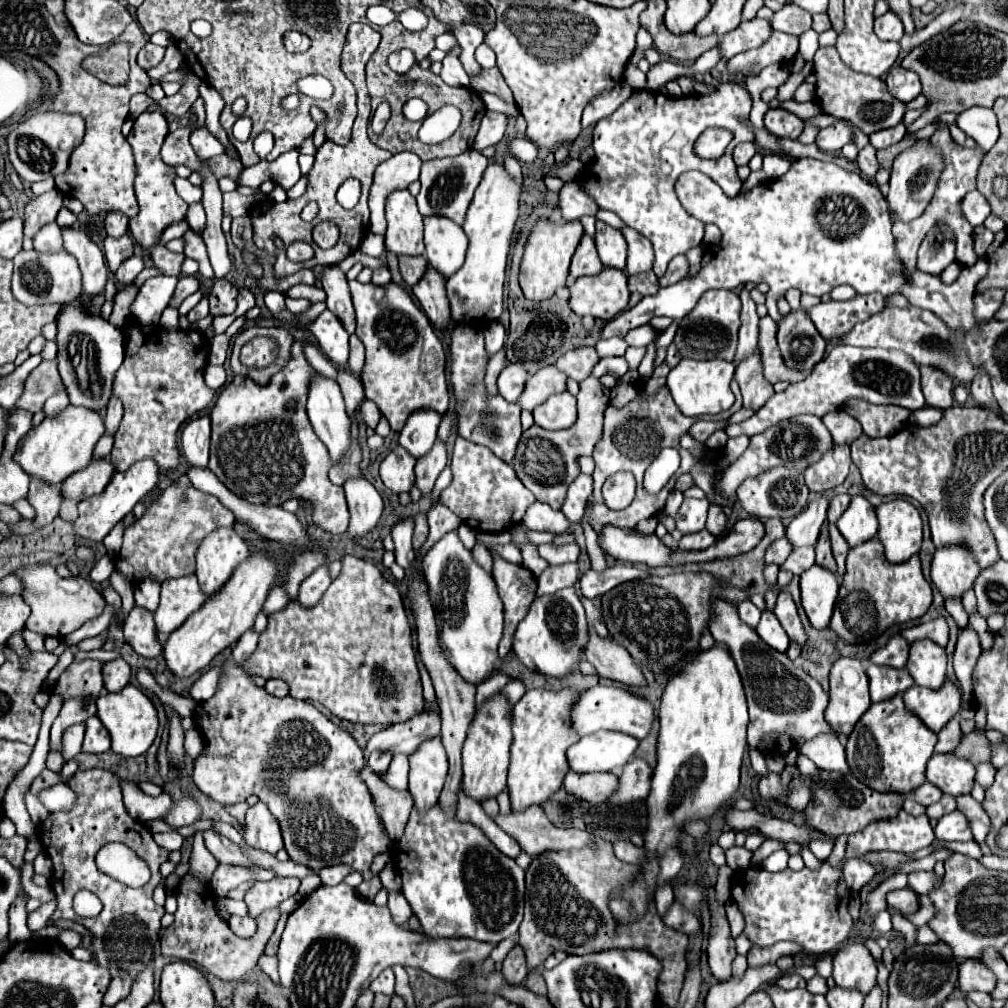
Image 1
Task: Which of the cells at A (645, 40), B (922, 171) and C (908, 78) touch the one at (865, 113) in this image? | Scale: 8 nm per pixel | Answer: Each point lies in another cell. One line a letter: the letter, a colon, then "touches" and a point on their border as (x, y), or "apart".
A: apart
B: apart
C: touches (891, 93)

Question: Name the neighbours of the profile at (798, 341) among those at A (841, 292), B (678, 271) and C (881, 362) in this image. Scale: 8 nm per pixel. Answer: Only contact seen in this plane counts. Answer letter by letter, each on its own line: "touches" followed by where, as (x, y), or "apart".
A: apart
B: apart
C: touches (820, 360)

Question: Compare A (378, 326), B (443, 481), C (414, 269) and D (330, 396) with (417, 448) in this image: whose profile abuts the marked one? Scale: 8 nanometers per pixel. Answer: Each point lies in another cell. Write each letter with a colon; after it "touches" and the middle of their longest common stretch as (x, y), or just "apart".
A: touches (418, 410)
B: apart
C: apart
D: apart

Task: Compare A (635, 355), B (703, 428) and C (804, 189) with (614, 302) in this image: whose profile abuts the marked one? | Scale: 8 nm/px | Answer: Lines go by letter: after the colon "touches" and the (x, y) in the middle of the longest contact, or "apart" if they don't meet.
A: apart
B: apart
C: touches (617, 315)

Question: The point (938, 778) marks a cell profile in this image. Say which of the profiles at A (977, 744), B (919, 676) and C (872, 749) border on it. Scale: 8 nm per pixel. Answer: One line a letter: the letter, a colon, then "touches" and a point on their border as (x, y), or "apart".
A: touches (963, 758)
B: apart
C: touches (926, 766)

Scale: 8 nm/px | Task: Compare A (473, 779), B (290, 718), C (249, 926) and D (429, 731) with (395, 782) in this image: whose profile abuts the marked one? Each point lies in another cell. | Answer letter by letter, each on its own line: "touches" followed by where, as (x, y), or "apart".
A: apart
B: apart
C: apart
D: touches (401, 753)

